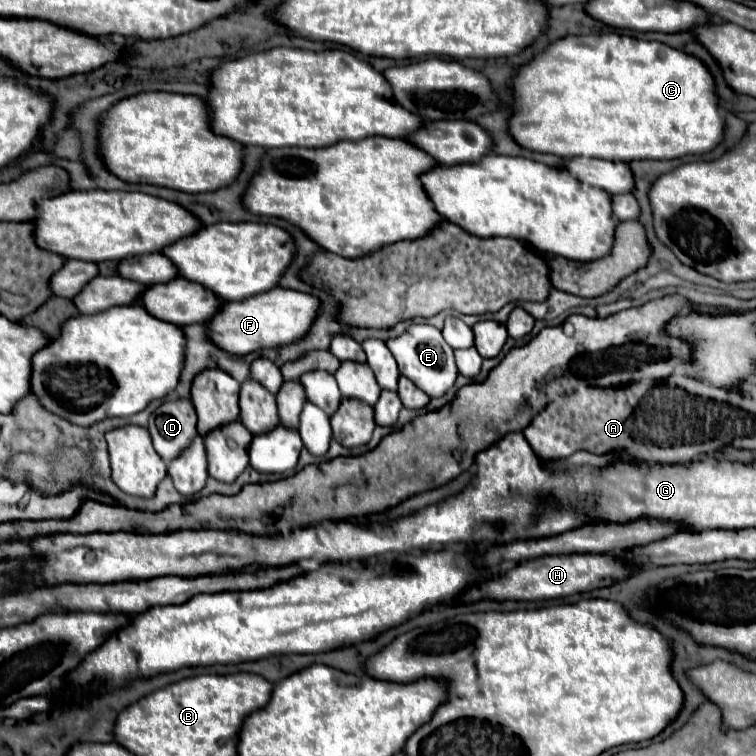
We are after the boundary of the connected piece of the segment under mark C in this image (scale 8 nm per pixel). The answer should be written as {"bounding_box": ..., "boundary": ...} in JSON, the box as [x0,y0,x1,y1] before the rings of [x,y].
{"bounding_box":[510,33,726,161],"boundary":[[[604,33],[604,35],[570,35],[564,37],[556,43],[552,43],[546,51],[542,51],[534,61],[530,61],[526,67],[518,71],[518,75],[512,81],[516,99],[518,99],[518,109],[514,117],[510,119],[510,133],[514,139],[532,149],[532,151],[542,151],[542,153],[554,153],[558,157],[598,157],[598,159],[624,159],[624,161],[634,161],[634,159],[678,159],[684,155],[704,155],[710,153],[714,147],[718,147],[724,141],[726,135],[726,119],[720,113],[720,97],[716,93],[716,81],[714,75],[708,71],[708,67],[694,55],[688,55],[680,49],[668,47],[658,41],[642,41],[634,39],[628,35],[618,35],[618,33]]]}

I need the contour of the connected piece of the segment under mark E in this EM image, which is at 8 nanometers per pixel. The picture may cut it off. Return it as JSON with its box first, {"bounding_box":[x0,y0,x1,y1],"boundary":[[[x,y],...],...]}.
{"bounding_box":[386,325,458,397],"boundary":[[[410,325],[406,333],[402,333],[396,339],[386,341],[388,349],[392,351],[398,369],[404,377],[408,377],[416,387],[420,387],[428,397],[444,397],[458,377],[458,369],[454,363],[454,351],[444,341],[442,333],[432,325]]]}

